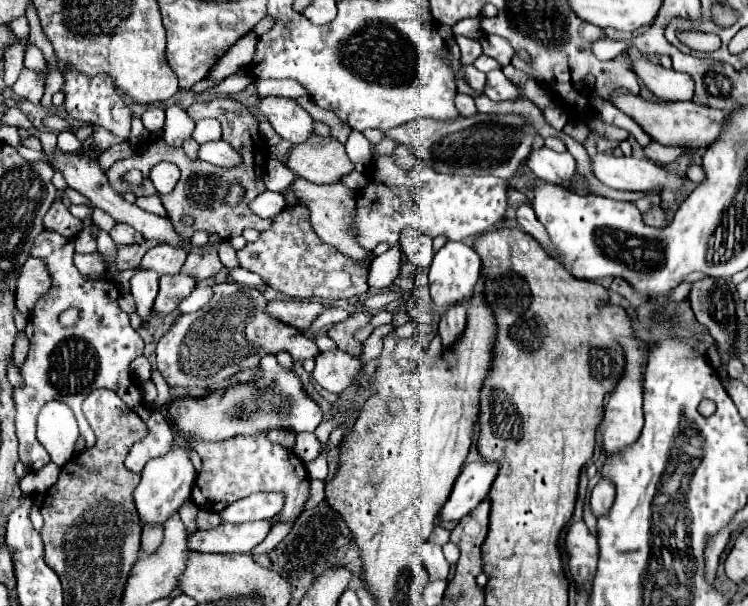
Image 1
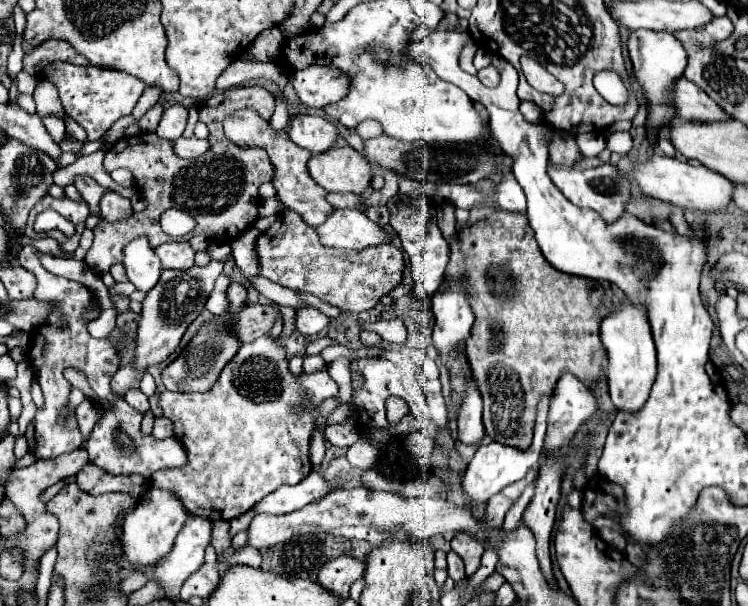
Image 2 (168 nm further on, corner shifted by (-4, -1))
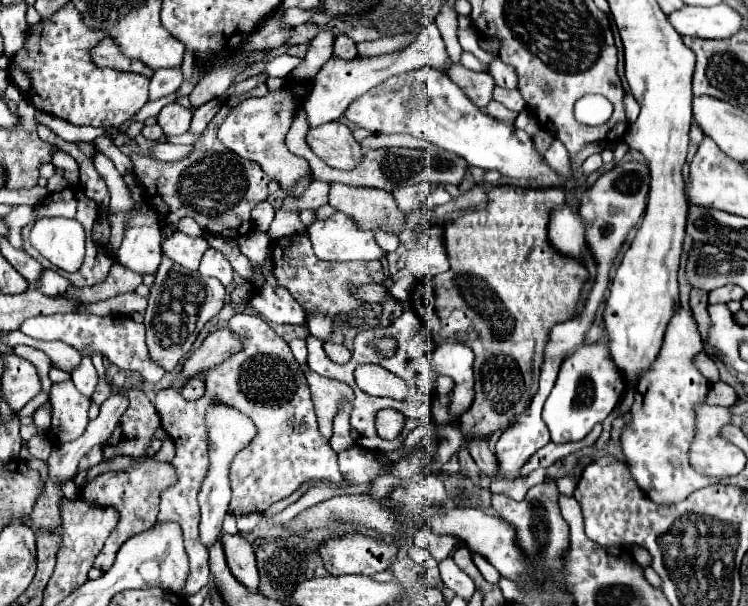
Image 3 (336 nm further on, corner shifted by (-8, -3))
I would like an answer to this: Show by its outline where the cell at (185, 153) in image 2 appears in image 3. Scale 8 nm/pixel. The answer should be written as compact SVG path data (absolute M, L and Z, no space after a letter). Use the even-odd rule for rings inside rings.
M160 141L150 155L160 161L180 161L190 153L192 153L192 145L174 145L168 141Z

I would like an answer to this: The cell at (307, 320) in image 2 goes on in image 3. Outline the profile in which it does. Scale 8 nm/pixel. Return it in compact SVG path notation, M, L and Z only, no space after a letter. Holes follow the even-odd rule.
M266 283L262 289L256 289L252 293L250 305L266 321L290 323L290 325L306 325L304 309L294 303L292 295L284 287L270 287Z

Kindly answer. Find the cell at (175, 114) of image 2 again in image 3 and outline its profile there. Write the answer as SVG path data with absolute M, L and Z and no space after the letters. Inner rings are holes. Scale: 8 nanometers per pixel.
M170 103L158 113L158 125L162 127L166 137L186 133L190 129L190 121L192 121L192 111L180 107L178 103Z

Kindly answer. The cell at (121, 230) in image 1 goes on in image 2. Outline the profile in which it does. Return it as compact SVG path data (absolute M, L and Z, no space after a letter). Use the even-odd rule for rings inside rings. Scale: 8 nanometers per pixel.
M106 191L102 195L102 201L100 201L100 209L102 209L102 217L106 221L120 221L120 219L126 219L132 215L132 205L128 199L120 197L118 193L114 191Z

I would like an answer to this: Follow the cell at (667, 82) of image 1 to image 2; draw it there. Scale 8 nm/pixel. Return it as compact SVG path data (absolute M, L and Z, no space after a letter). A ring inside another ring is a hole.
M680 77L678 83L674 83L674 99L678 117L692 123L692 121L730 121L732 117L724 113L716 101L712 101L700 87L692 85L686 77Z

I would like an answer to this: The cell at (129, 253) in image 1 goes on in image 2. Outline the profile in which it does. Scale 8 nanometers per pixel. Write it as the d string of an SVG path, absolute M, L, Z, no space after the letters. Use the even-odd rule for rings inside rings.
M246 85L228 91L218 91L210 99L206 99L200 105L200 121L208 123L210 149L194 161L174 161L172 149L160 147L160 137L156 137L156 133L144 135L140 133L136 137L124 137L106 153L104 159L106 171L114 171L118 167L128 169L138 183L140 195L146 199L146 209L136 211L126 221L98 223L94 227L94 243L84 259L94 273L102 275L114 263L122 263L124 257L122 249L132 237L146 235L150 237L152 247L172 241L174 237L162 233L160 229L160 215L166 209L186 211L196 221L196 227L192 229L190 235L202 233L210 241L230 243L232 239L236 239L240 233L244 233L254 225L260 205L258 187L272 179L272 163L268 161L268 155L262 149L244 149L242 153L238 153L238 149L230 141L224 141L222 131L224 117L242 107L252 107L264 119L270 119L274 113L274 97L260 85L254 87Z

